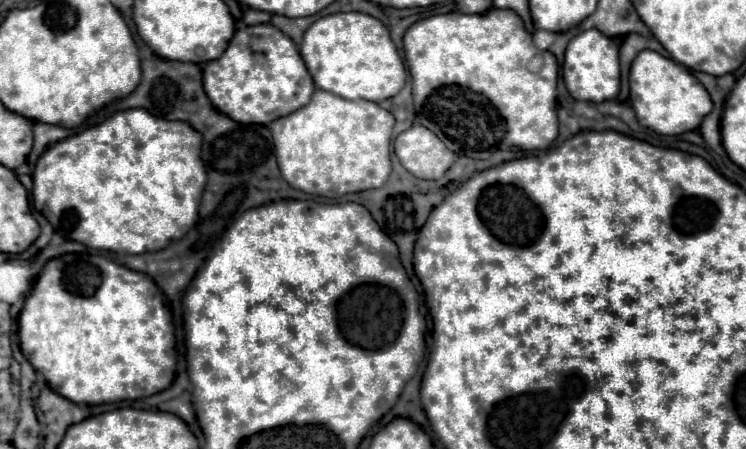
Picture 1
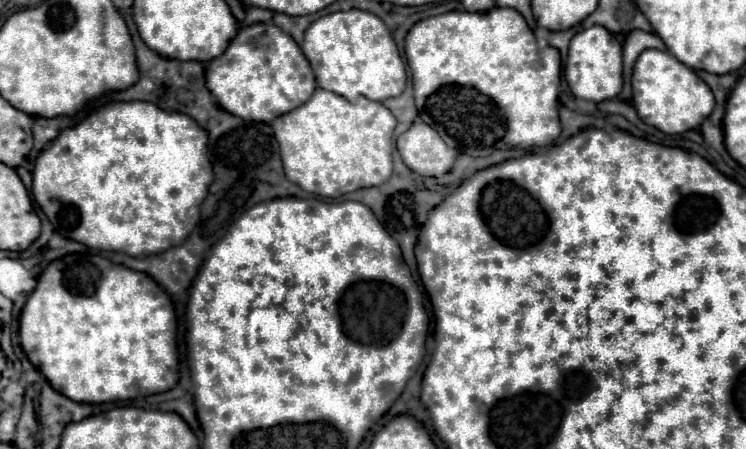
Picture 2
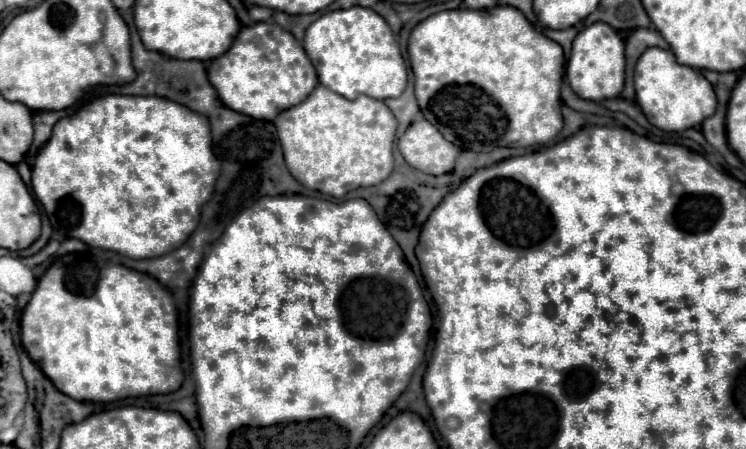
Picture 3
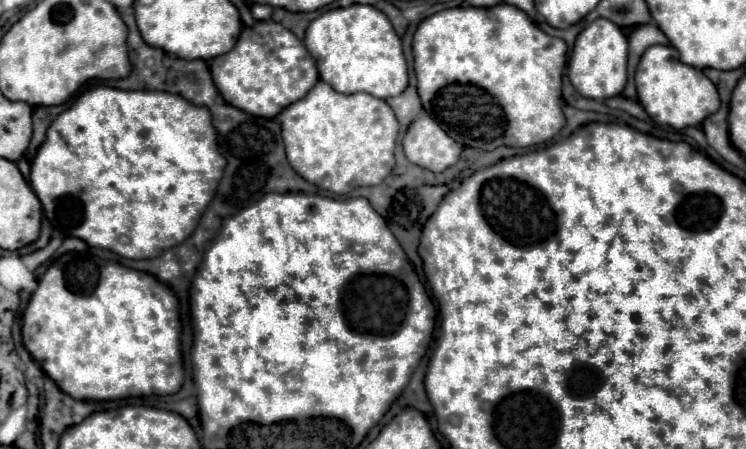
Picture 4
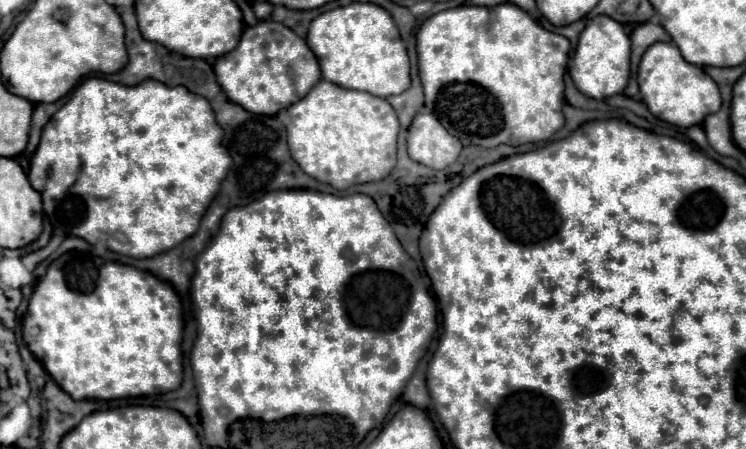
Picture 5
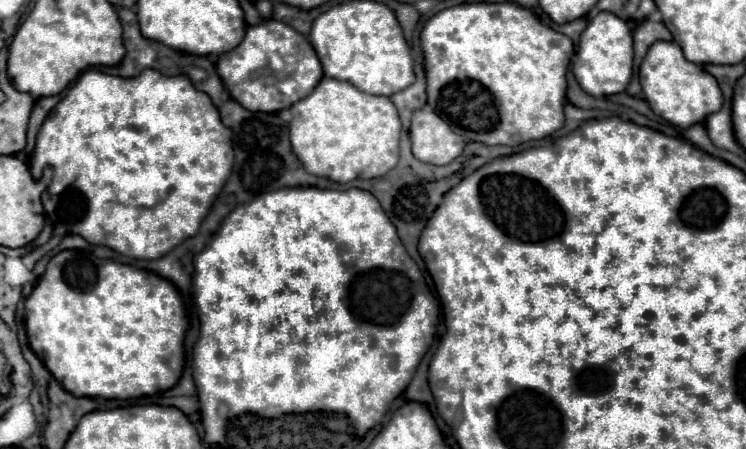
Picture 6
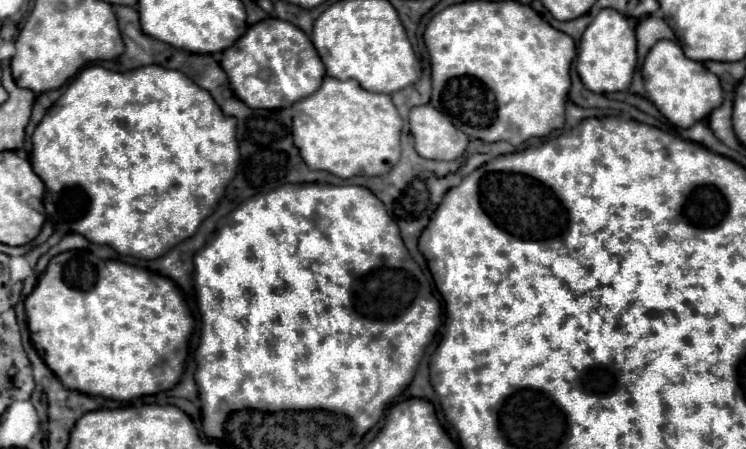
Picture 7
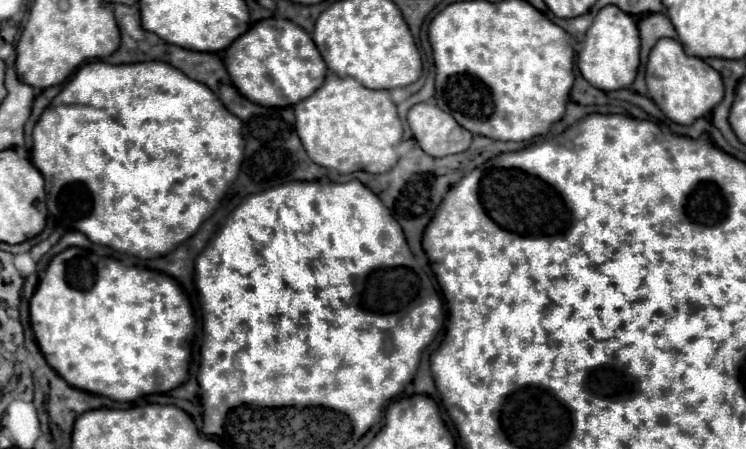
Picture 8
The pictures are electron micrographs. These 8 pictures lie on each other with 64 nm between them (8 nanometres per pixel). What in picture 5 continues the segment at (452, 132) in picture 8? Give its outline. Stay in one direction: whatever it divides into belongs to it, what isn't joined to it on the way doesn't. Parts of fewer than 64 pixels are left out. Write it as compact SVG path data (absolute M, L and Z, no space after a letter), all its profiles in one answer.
M420 112L414 116L408 130L408 154L412 160L442 170L458 160L462 142L452 136L434 114Z

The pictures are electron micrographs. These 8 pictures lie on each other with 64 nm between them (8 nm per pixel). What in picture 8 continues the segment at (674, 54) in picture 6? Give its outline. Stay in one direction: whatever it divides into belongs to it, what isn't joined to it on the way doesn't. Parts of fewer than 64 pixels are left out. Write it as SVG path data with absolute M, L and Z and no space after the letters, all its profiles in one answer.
M664 38L652 48L646 66L646 84L650 98L658 108L678 124L692 124L694 120L708 116L724 96L724 84L720 74L702 58L688 56L682 44L674 38Z

